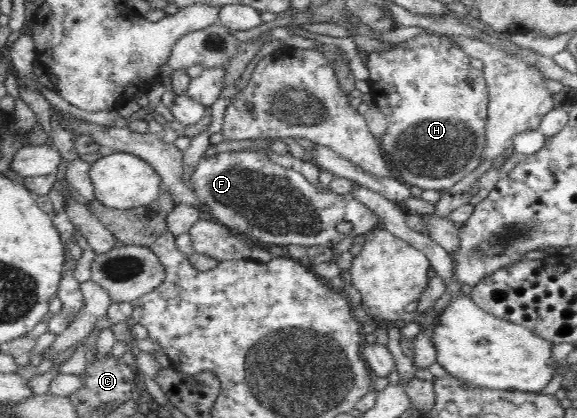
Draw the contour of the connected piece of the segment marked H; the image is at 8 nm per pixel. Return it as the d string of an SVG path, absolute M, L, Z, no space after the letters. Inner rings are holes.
M423 32L422 34L413 37L413 39L408 39L407 41L395 44L395 47L388 51L368 53L368 59L365 64L370 71L370 76L367 81L370 84L375 105L381 108L381 112L388 120L387 130L383 135L381 147L384 151L385 159L393 161L392 163L397 167L395 171L399 173L401 181L409 187L417 186L421 188L421 190L444 191L450 189L459 181L462 181L467 175L469 175L469 173L472 173L477 169L479 163L481 163L482 156L484 155L483 151L486 149L487 140L486 124L488 121L489 106L486 82L487 78L485 77L483 70L476 69L471 65L469 59L471 59L471 56L469 56L461 46L457 46L453 40L447 38L447 36L429 34L429 32Z

